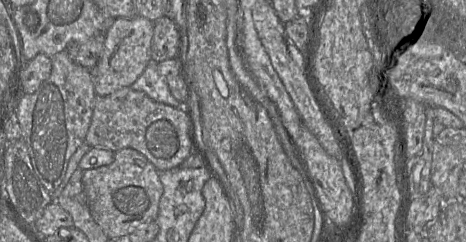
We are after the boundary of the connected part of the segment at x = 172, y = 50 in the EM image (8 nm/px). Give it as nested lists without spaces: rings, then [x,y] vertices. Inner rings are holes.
[[[162,16],[153,25],[151,59],[158,63],[178,58],[181,37],[175,21],[169,17]]]

